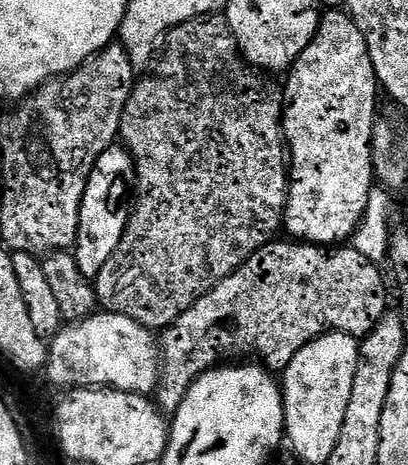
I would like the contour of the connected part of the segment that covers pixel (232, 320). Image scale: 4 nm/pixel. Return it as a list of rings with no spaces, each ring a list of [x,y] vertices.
[[[272,242],[260,252],[254,252],[237,271],[226,276],[212,292],[206,292],[200,300],[193,302],[193,306],[189,306],[189,310],[185,310],[185,314],[176,318],[174,324],[162,333],[159,383],[153,393],[154,403],[160,412],[174,414],[178,410],[192,382],[204,372],[211,371],[216,363],[215,352],[219,356],[235,356],[242,348],[247,352],[256,352],[260,356],[258,359],[272,373],[279,374],[287,369],[289,362],[293,362],[296,354],[310,340],[327,335],[329,329],[362,338],[368,336],[388,315],[383,276],[375,269],[378,267],[354,246],[279,243]]]

